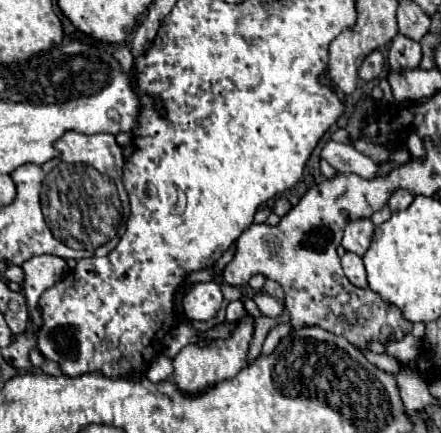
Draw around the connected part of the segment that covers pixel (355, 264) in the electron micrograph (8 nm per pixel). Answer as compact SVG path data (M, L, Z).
M345 253L341 257L343 263L343 271L345 277L355 285L355 287L367 287L367 277L365 277L365 267L363 267L363 259L355 253Z

